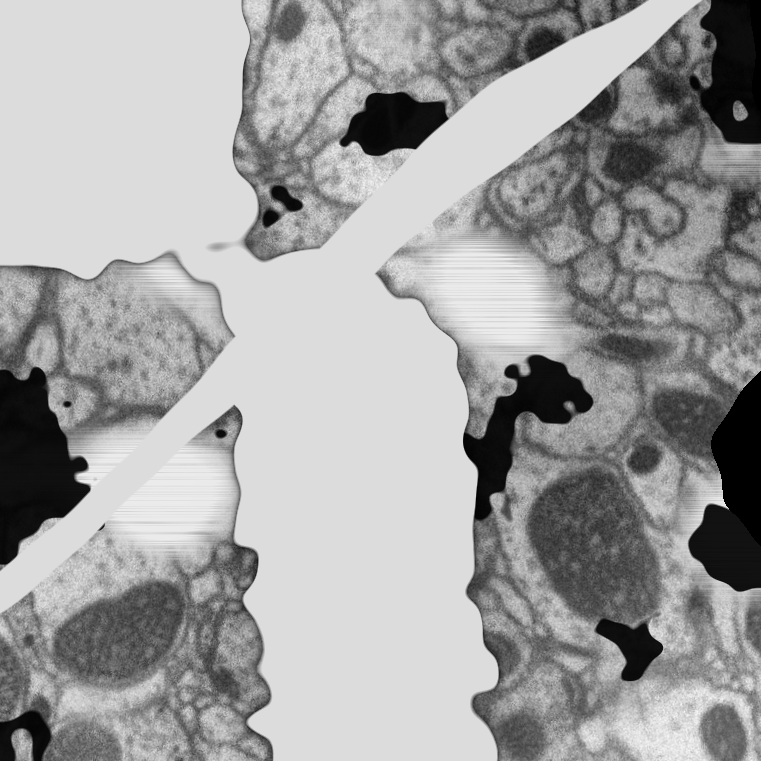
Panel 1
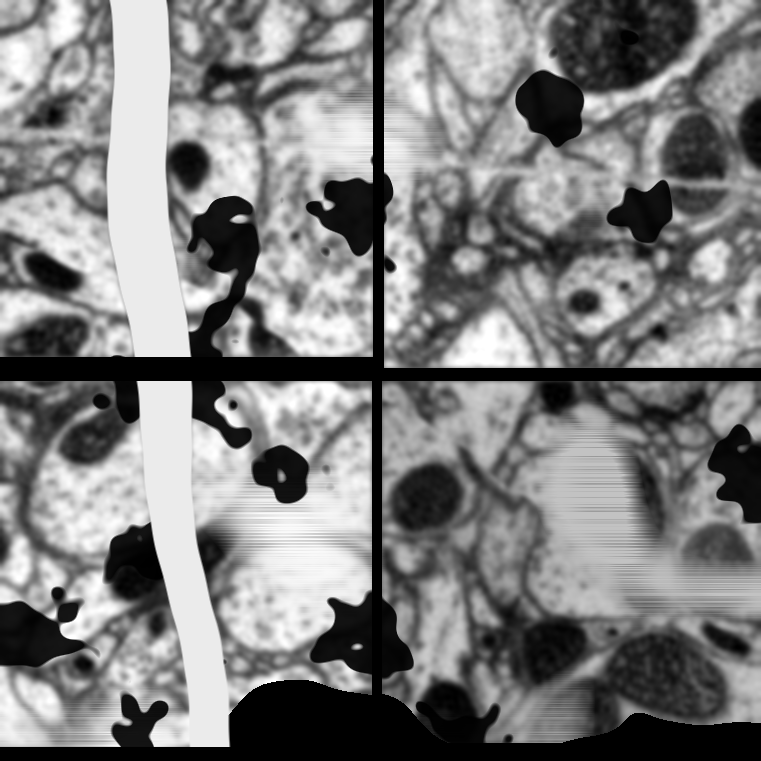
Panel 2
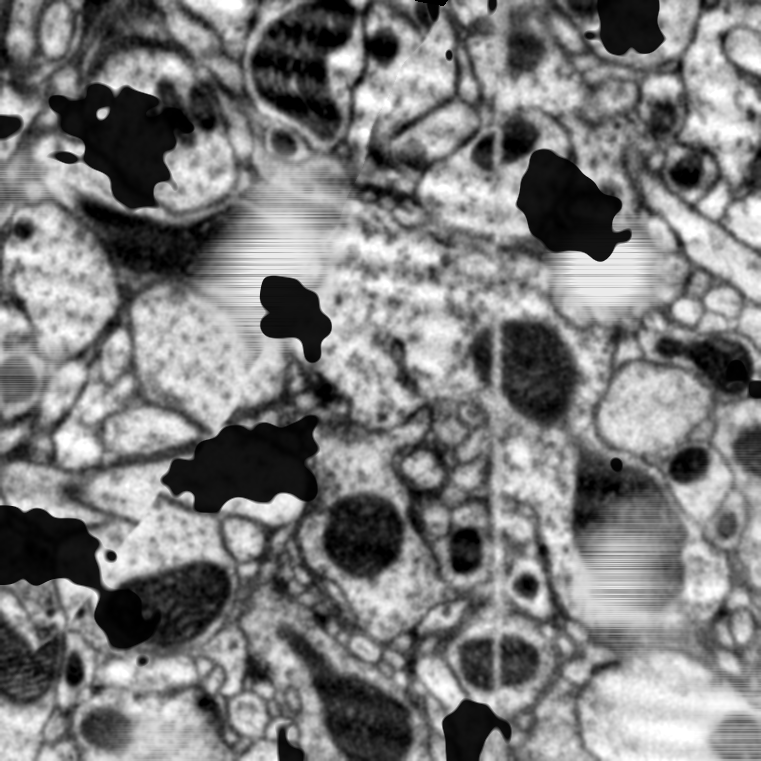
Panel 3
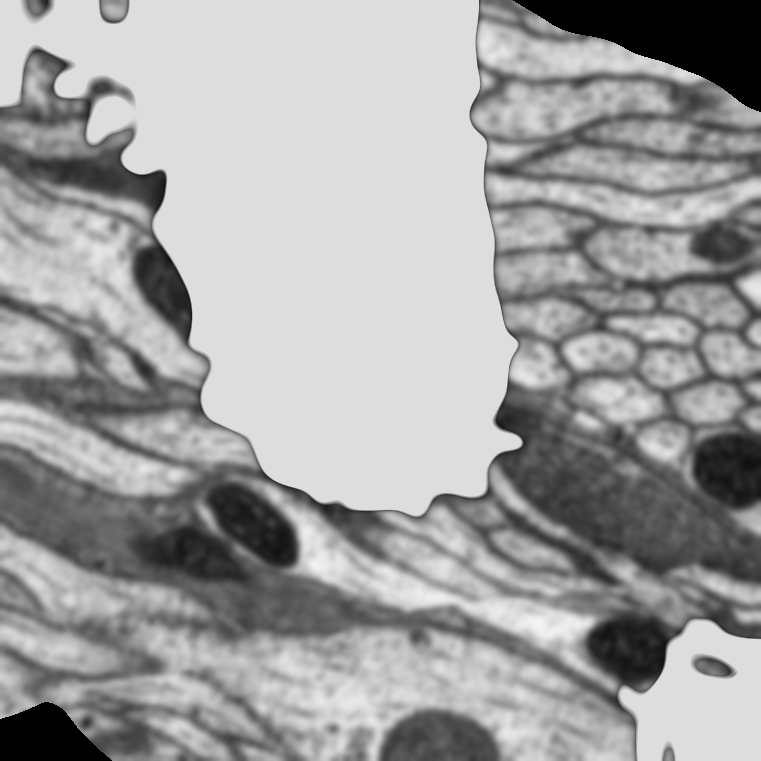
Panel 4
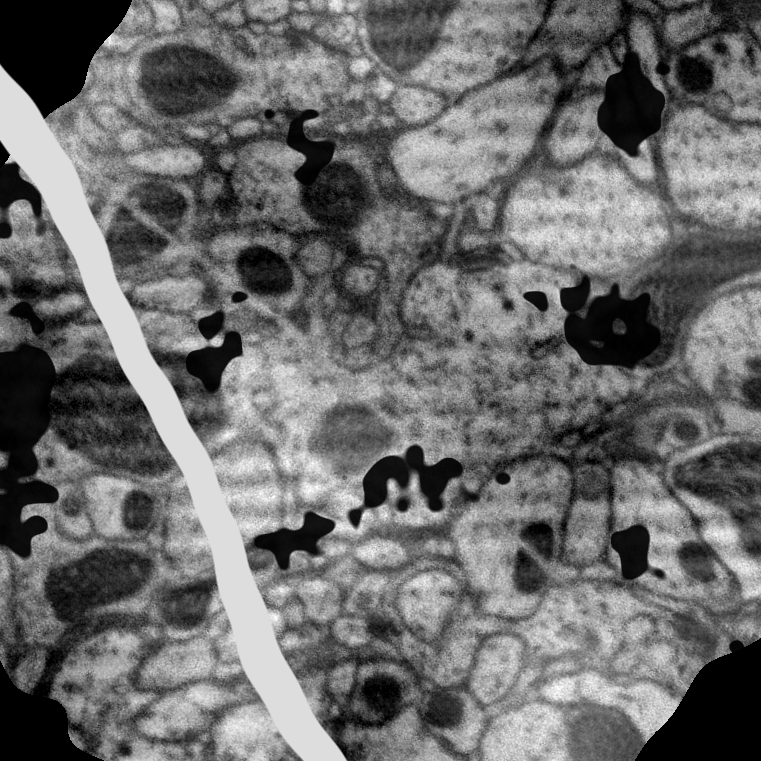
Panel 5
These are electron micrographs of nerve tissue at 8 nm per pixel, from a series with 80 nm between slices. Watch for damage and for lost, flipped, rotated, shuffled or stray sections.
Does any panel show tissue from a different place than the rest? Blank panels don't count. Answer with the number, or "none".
4

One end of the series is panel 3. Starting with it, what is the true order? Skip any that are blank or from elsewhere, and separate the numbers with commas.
3, 5, 1, 2

